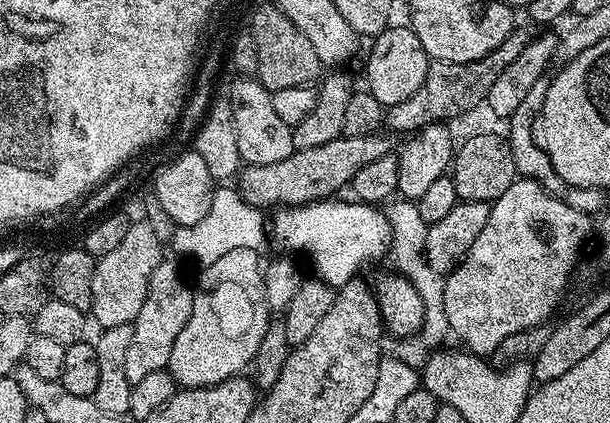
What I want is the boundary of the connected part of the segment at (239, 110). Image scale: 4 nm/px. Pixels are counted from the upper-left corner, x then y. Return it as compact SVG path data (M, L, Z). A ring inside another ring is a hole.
M236 77L229 85L226 97L234 109L234 133L238 133L240 158L245 164L262 166L283 161L296 151L292 128L274 110L272 92L267 91L255 77Z

